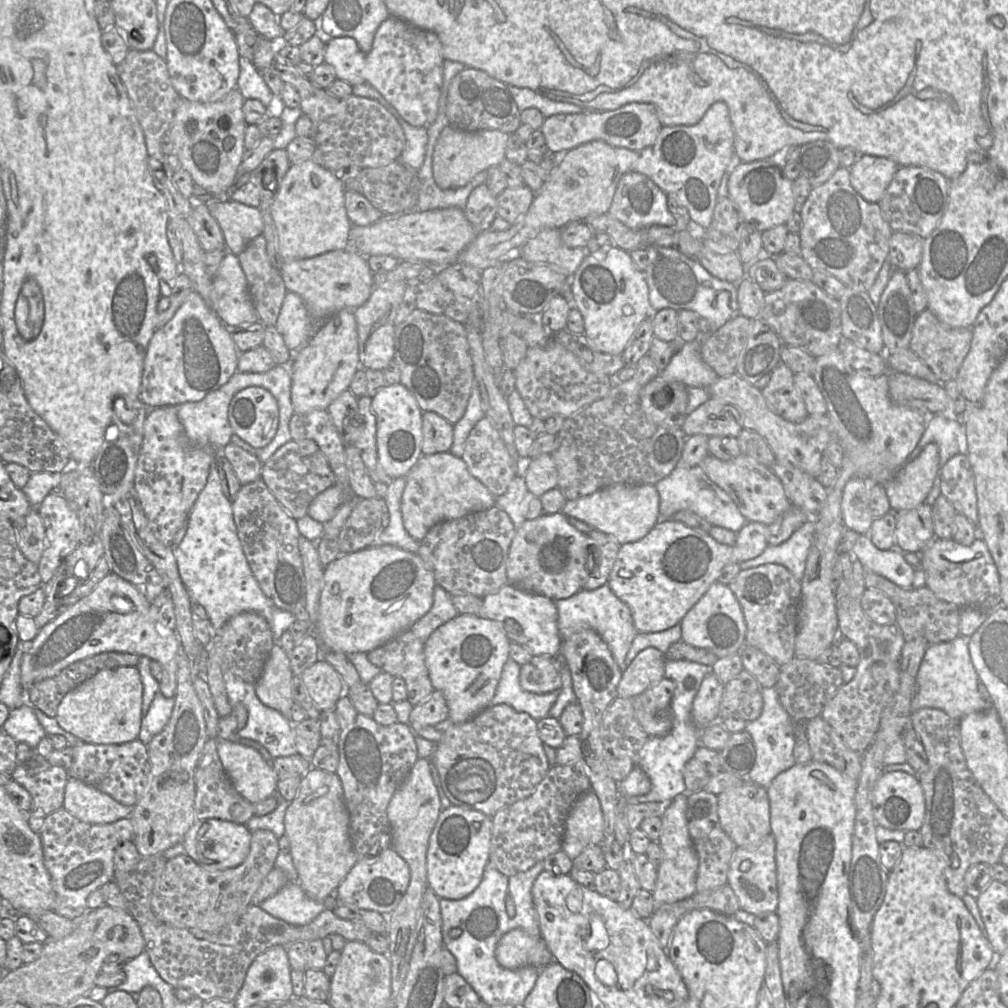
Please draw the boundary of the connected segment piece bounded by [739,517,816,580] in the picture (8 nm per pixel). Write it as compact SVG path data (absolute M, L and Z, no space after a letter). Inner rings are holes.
M810 517L783 543L768 545L759 556L741 562L740 569L775 563L786 567L797 580L802 580L815 529L816 519Z

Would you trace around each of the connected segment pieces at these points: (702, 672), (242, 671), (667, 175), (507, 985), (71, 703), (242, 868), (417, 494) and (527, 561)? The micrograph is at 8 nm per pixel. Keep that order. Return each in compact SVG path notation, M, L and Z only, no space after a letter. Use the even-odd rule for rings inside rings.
M665 660L665 677L675 682L675 690L671 699L672 728L665 736L648 738L637 766L649 776L651 790L645 795L627 799L627 803L669 803L679 794L686 793L684 767L701 745L701 730L695 726L691 717L692 704L704 677L710 673L710 670L709 666L689 660ZM689 676L695 678L695 685L691 689L684 686L684 680Z
M241 612L231 617L220 629L213 632L208 647L206 682L213 697L219 717L226 717L232 712L223 675L232 672L247 683L256 683L273 647L272 631L265 618L256 612Z
M713 103L703 118L695 125L663 126L654 144L643 150L630 150L614 147L602 140L593 140L565 152L559 158L550 176L535 198L525 216L504 231L488 230L478 233L473 241L459 254L456 262L466 264L483 271L501 260L506 260L522 246L545 229L562 229L574 221L583 221L588 217L608 213L617 185L621 177L628 172L638 172L650 178L667 197L674 197L687 209L692 221L708 229L718 201L718 189L727 167L735 156L734 131L726 103Z
M488 862L480 884L468 897L460 900L439 900L444 946L456 959L457 973L473 988L481 1001L489 1005L523 1004L536 983L539 968L532 966L515 970L503 968L495 958L495 948L505 933L516 928L524 930L536 940L540 939L532 886L542 871L543 862L538 862L527 871L506 877ZM508 894L516 908L513 918L506 912L505 899Z
M136 667L99 671L61 700L55 719L68 733L91 744L123 744L138 739L142 722L143 685Z
M269 830L253 831L246 859L237 867L226 870L209 871L187 854L168 859L152 891L151 909L154 915L176 928L220 932L251 904L253 895L274 868L280 852L278 840Z
M451 452L422 454L405 476L406 484L401 498L401 514L405 530L420 542L435 524L456 519L495 505L495 496L468 470L461 457Z
M561 511L542 514L533 520L526 519L516 529L509 548L506 565L508 583L554 601L571 597L583 589L588 579L587 560L591 542L589 535L572 526Z

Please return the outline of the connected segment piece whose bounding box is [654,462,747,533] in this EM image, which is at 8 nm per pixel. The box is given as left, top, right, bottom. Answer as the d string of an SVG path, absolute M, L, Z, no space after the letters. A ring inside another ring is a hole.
M678 462L668 476L654 485L660 498L659 520L670 519L678 511L689 510L707 520L711 525L723 527L735 533L747 522L731 497L705 474L700 465L684 467L679 466Z

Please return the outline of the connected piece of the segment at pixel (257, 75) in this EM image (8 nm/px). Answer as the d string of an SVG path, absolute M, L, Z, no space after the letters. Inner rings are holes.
M239 56L240 73L237 81L237 89L244 99L257 99L269 109L269 113L275 112L275 96L265 83L261 72L253 63Z

